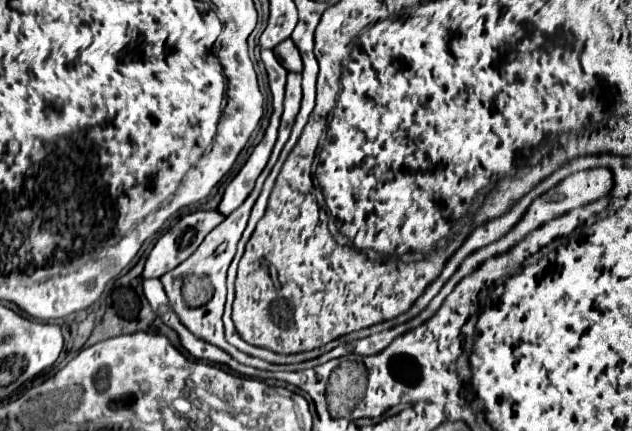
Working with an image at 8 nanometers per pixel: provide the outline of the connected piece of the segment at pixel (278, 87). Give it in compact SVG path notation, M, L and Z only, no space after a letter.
M262 50L262 60L268 72L268 80L270 80L270 90L272 90L272 118L270 124L266 128L266 132L278 132L280 126L280 116L282 116L282 100L284 100L284 86L286 86L286 68L278 62L276 54L272 50Z

